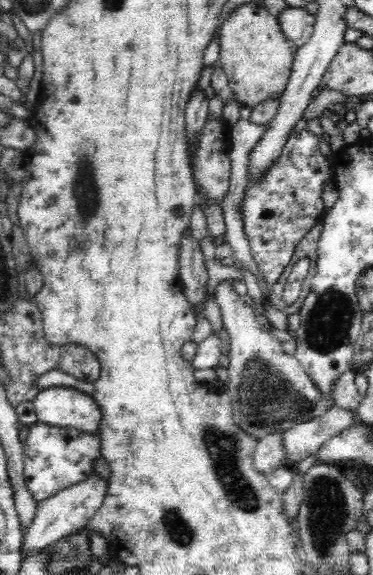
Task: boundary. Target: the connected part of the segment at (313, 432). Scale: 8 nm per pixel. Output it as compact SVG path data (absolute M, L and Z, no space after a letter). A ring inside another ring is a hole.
M334 404L331 409L308 422L300 422L282 434L286 464L298 464L309 455L316 454L321 446L341 430L356 422L354 411L344 410Z

